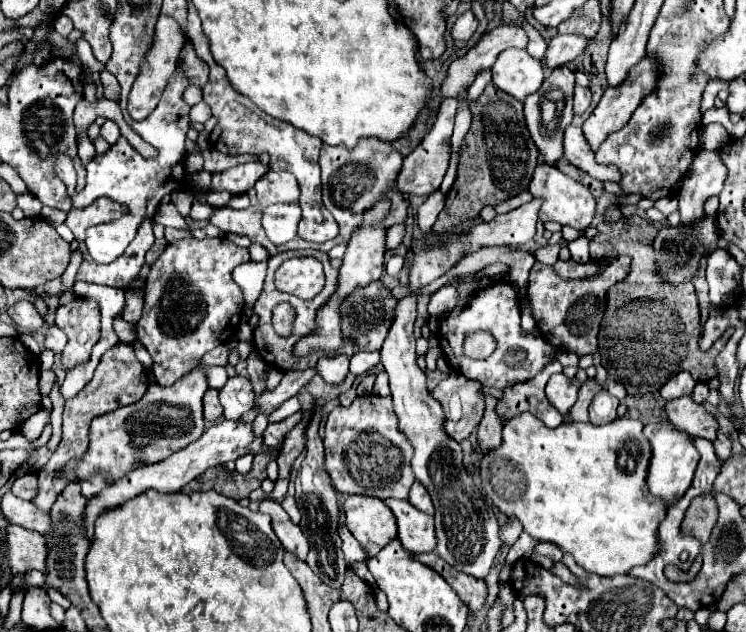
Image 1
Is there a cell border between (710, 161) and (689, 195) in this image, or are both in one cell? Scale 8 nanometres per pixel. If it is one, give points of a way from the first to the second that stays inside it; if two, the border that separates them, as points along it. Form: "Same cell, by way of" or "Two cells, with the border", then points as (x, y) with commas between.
Same cell, by way of (689, 192)

